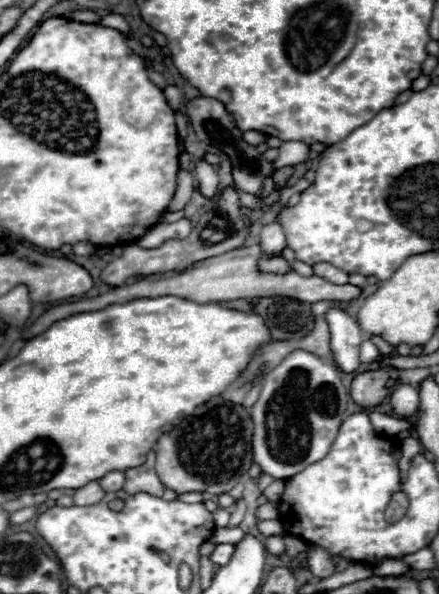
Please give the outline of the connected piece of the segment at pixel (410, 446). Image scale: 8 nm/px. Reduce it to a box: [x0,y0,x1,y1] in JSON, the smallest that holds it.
[400,440,422,474]

